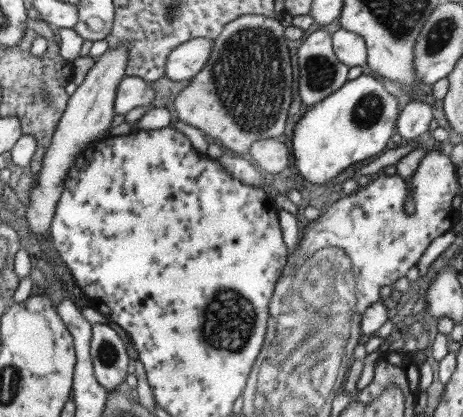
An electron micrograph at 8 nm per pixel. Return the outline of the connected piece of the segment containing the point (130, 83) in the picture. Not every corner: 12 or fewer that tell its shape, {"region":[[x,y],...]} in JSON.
{"region":[[125,76],[116,91],[114,112],[126,116],[150,109],[156,91],[149,82]]}

